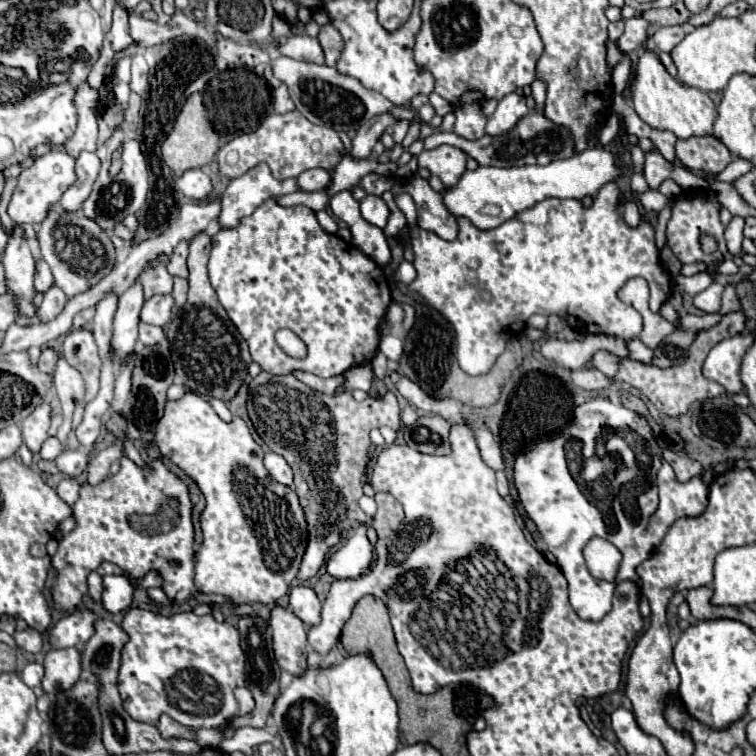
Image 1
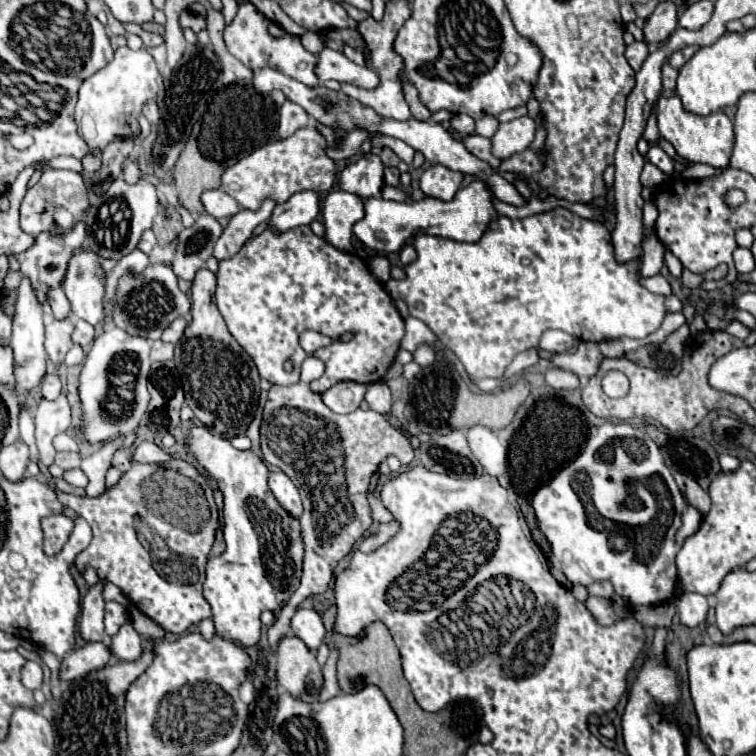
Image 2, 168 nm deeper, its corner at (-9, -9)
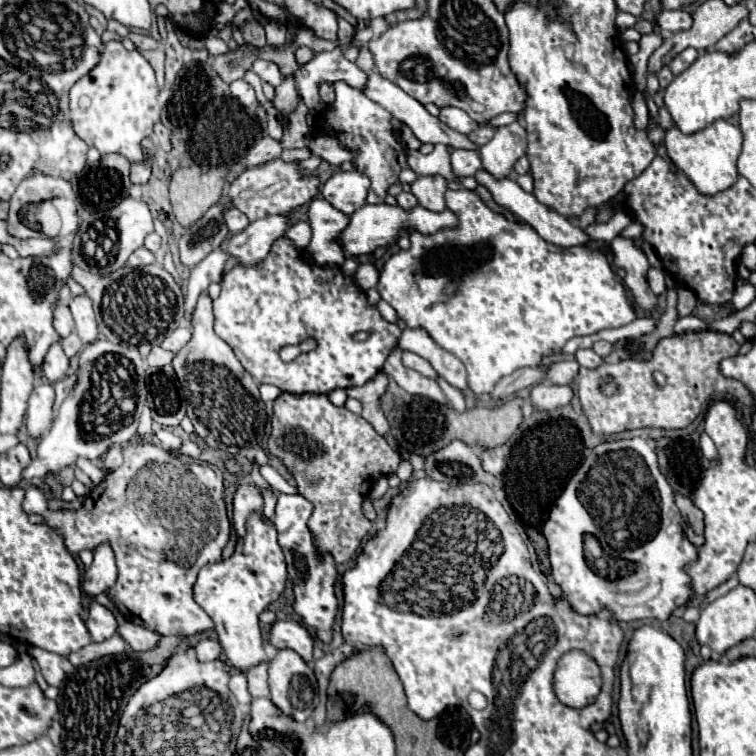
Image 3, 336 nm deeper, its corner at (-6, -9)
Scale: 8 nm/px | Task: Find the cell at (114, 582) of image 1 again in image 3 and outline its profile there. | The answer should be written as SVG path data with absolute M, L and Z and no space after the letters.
M92 602L90 604L90 614L88 614L88 620L86 620L86 628L92 634L94 642L102 642L102 640L112 638L116 634L118 624L116 624L114 614L106 606L102 606L98 602Z

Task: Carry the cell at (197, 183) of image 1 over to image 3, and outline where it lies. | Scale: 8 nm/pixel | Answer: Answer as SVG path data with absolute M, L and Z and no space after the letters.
M234 206L224 210L224 220L226 220L230 232L234 232L234 234L236 234L236 232L242 232L242 230L248 226L248 222L250 222L250 220L248 220L240 210L236 210Z

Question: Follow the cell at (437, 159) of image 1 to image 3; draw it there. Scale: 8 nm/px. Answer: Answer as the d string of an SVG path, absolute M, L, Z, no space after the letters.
M420 176L410 186L418 204L432 212L442 212L446 208L446 202L444 202L446 188L448 188L448 182L442 176Z

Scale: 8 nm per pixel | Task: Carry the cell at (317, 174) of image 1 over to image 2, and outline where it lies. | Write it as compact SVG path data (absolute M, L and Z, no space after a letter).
M293 194L289 202L275 206L269 218L269 228L275 230L277 234L283 234L291 228L311 224L319 214L319 194Z

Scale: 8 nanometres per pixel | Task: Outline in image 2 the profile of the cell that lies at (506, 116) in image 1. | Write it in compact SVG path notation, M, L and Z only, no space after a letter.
M529 116L499 124L499 130L491 138L491 152L495 158L505 160L531 146L535 138L535 122Z

